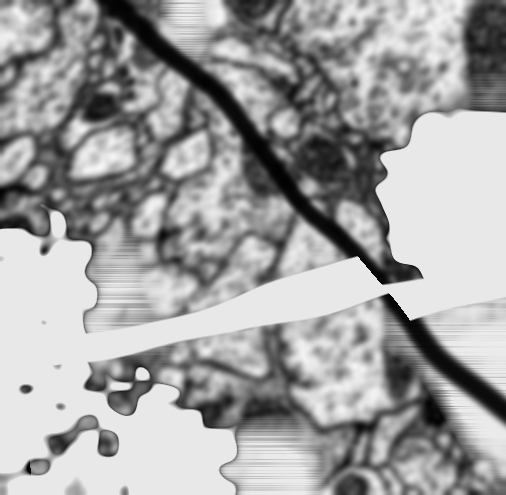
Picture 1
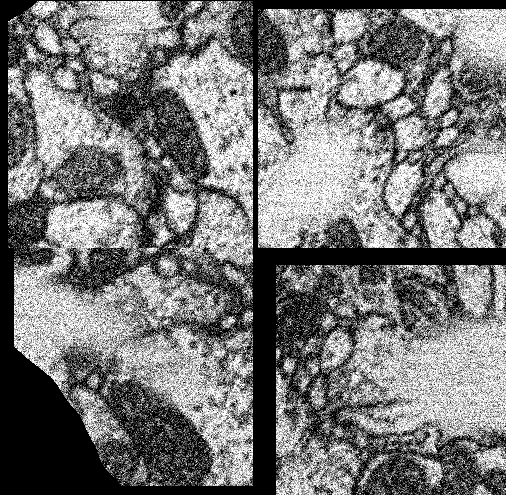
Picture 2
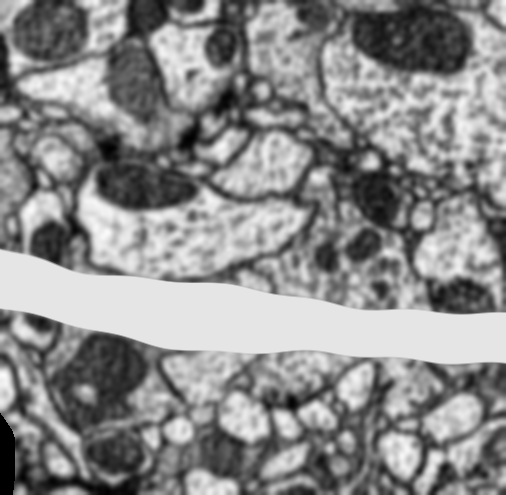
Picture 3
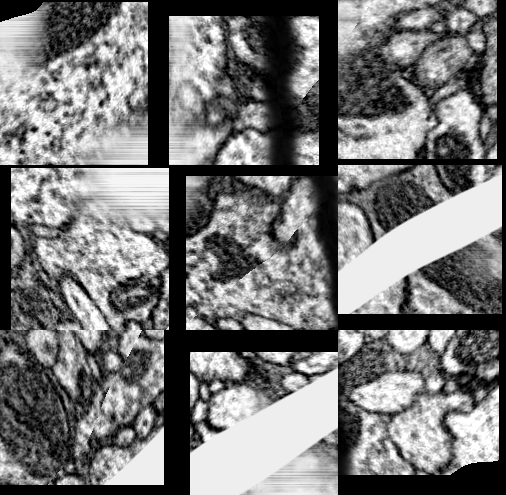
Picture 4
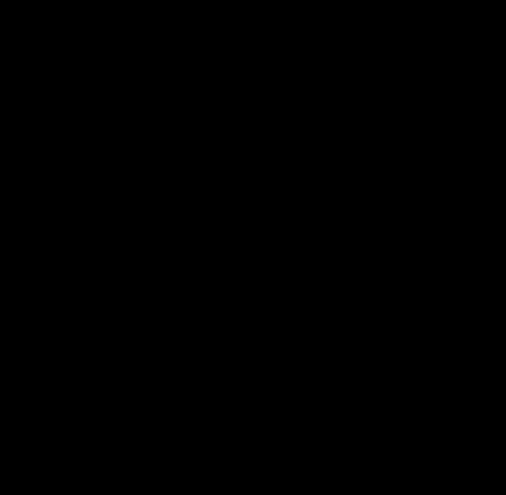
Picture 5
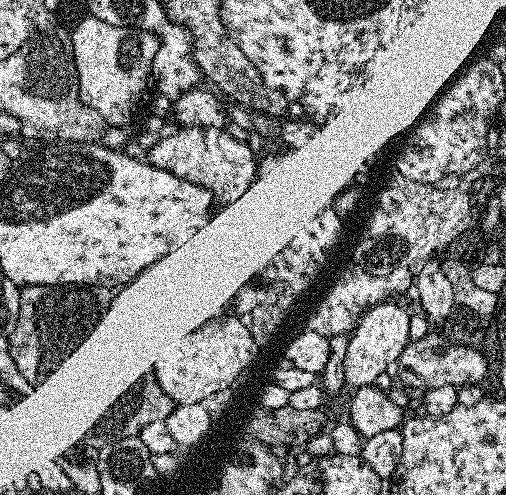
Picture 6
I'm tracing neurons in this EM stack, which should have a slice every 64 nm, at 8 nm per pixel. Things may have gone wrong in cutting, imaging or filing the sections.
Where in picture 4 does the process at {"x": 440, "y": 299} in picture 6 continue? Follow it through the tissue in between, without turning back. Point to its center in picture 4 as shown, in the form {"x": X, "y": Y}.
{"x": 90, "y": 330}

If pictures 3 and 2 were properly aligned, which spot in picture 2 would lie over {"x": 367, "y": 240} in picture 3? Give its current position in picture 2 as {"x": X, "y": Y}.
{"x": 327, "y": 284}

